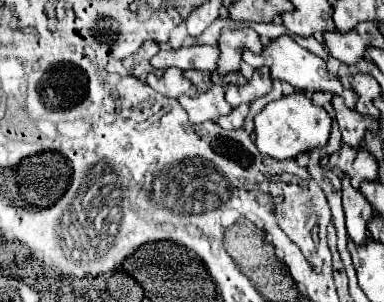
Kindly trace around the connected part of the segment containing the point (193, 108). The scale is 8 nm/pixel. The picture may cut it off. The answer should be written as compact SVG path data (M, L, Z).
M213 85L207 93L201 93L197 97L179 97L181 107L187 111L191 123L205 123L205 121L217 121L221 115L227 115L231 107L225 101L225 91L221 85Z

